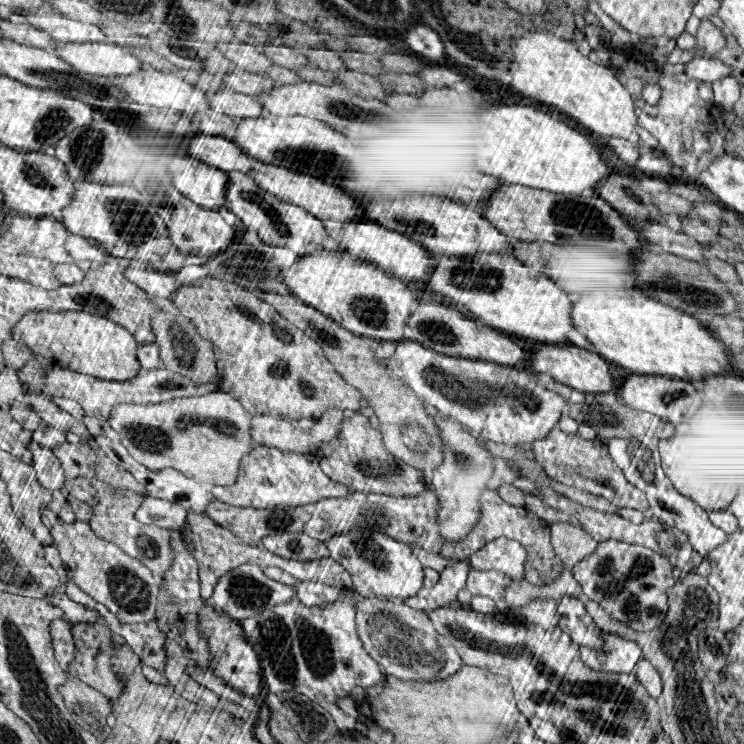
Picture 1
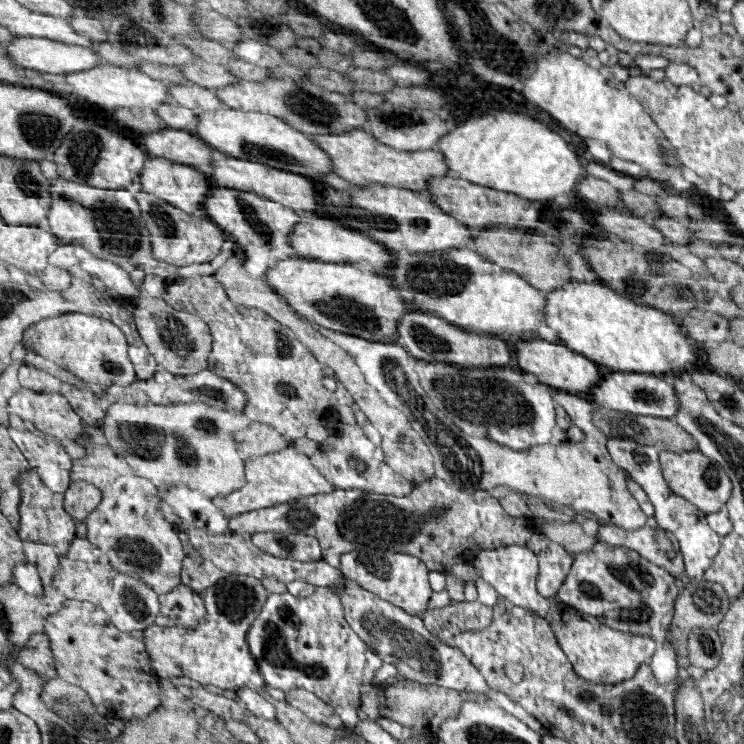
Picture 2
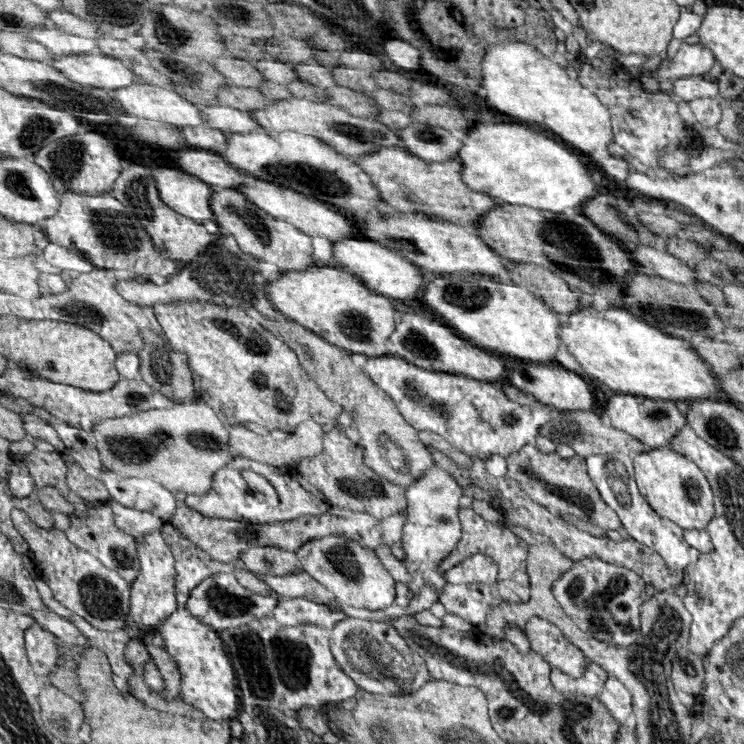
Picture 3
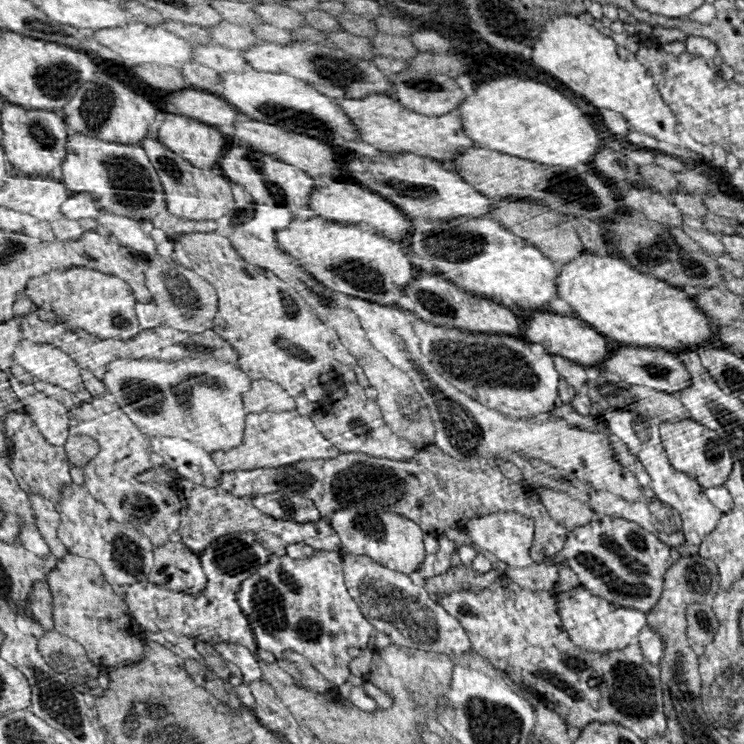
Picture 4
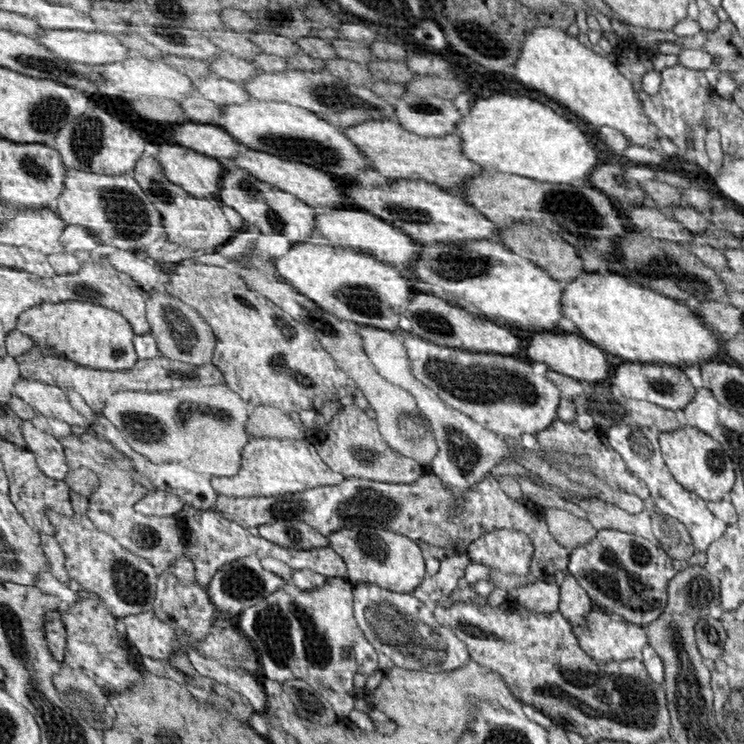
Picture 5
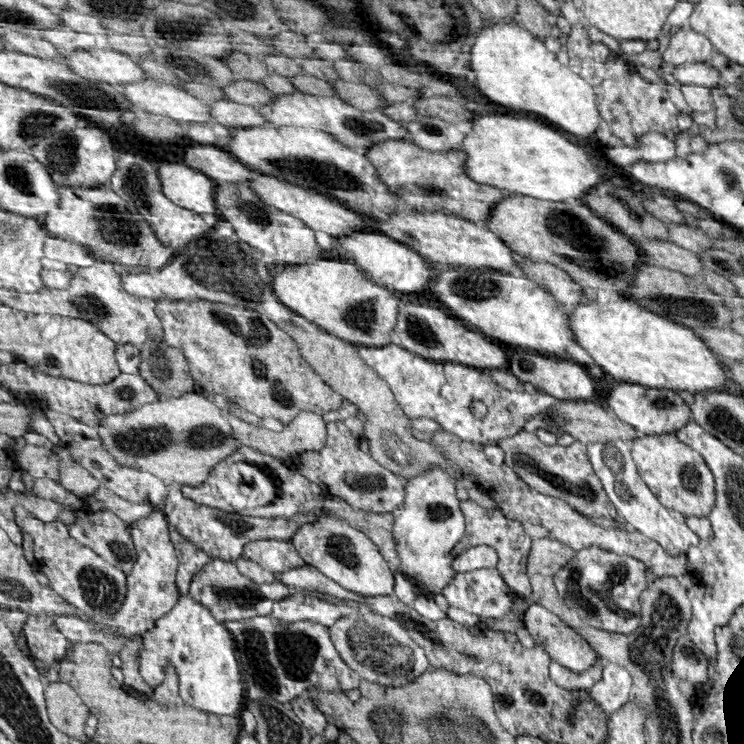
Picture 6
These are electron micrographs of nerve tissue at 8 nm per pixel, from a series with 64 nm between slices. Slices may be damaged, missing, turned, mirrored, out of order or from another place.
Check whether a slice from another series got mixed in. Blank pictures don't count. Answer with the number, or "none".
none

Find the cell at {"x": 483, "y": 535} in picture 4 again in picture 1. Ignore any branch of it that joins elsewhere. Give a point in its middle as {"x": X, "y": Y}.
{"x": 508, "y": 556}

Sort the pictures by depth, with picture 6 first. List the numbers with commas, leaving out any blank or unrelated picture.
6, 3, 1, 5, 4, 2

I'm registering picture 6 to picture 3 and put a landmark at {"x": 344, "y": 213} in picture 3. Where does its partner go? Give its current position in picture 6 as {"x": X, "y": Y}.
{"x": 340, "y": 205}

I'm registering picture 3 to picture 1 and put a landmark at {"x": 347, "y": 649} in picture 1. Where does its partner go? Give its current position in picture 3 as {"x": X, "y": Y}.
{"x": 319, "y": 664}

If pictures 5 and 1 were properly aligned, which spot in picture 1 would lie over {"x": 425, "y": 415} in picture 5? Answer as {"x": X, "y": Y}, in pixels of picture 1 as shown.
{"x": 425, "y": 426}

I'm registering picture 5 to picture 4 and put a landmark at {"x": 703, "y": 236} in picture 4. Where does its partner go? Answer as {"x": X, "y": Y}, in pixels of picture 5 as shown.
{"x": 695, "y": 249}

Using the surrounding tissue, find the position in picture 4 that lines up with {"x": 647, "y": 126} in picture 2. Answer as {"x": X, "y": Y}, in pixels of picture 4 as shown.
{"x": 658, "y": 100}

